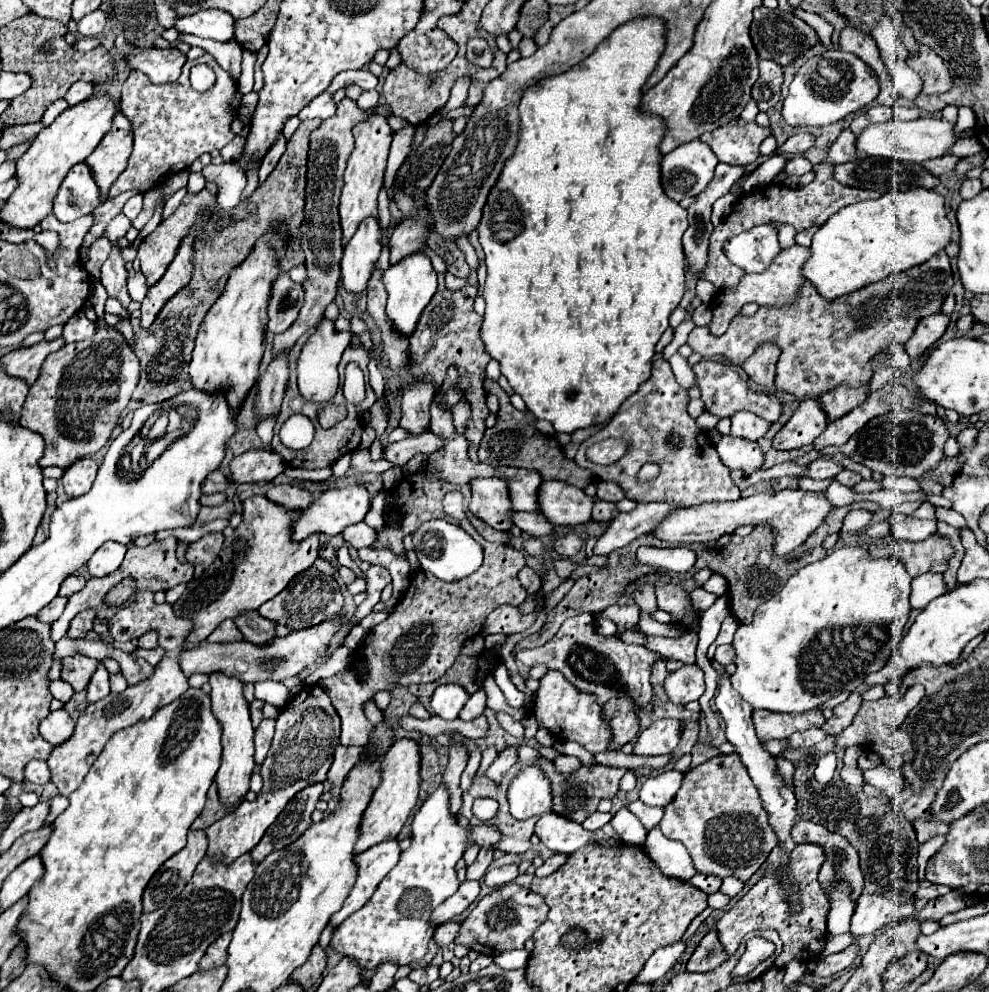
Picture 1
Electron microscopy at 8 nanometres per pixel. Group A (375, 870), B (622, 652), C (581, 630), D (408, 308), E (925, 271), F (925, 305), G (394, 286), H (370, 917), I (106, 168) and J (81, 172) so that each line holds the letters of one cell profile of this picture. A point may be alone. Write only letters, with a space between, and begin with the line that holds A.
A
B C
D G
E F
H
I
J

